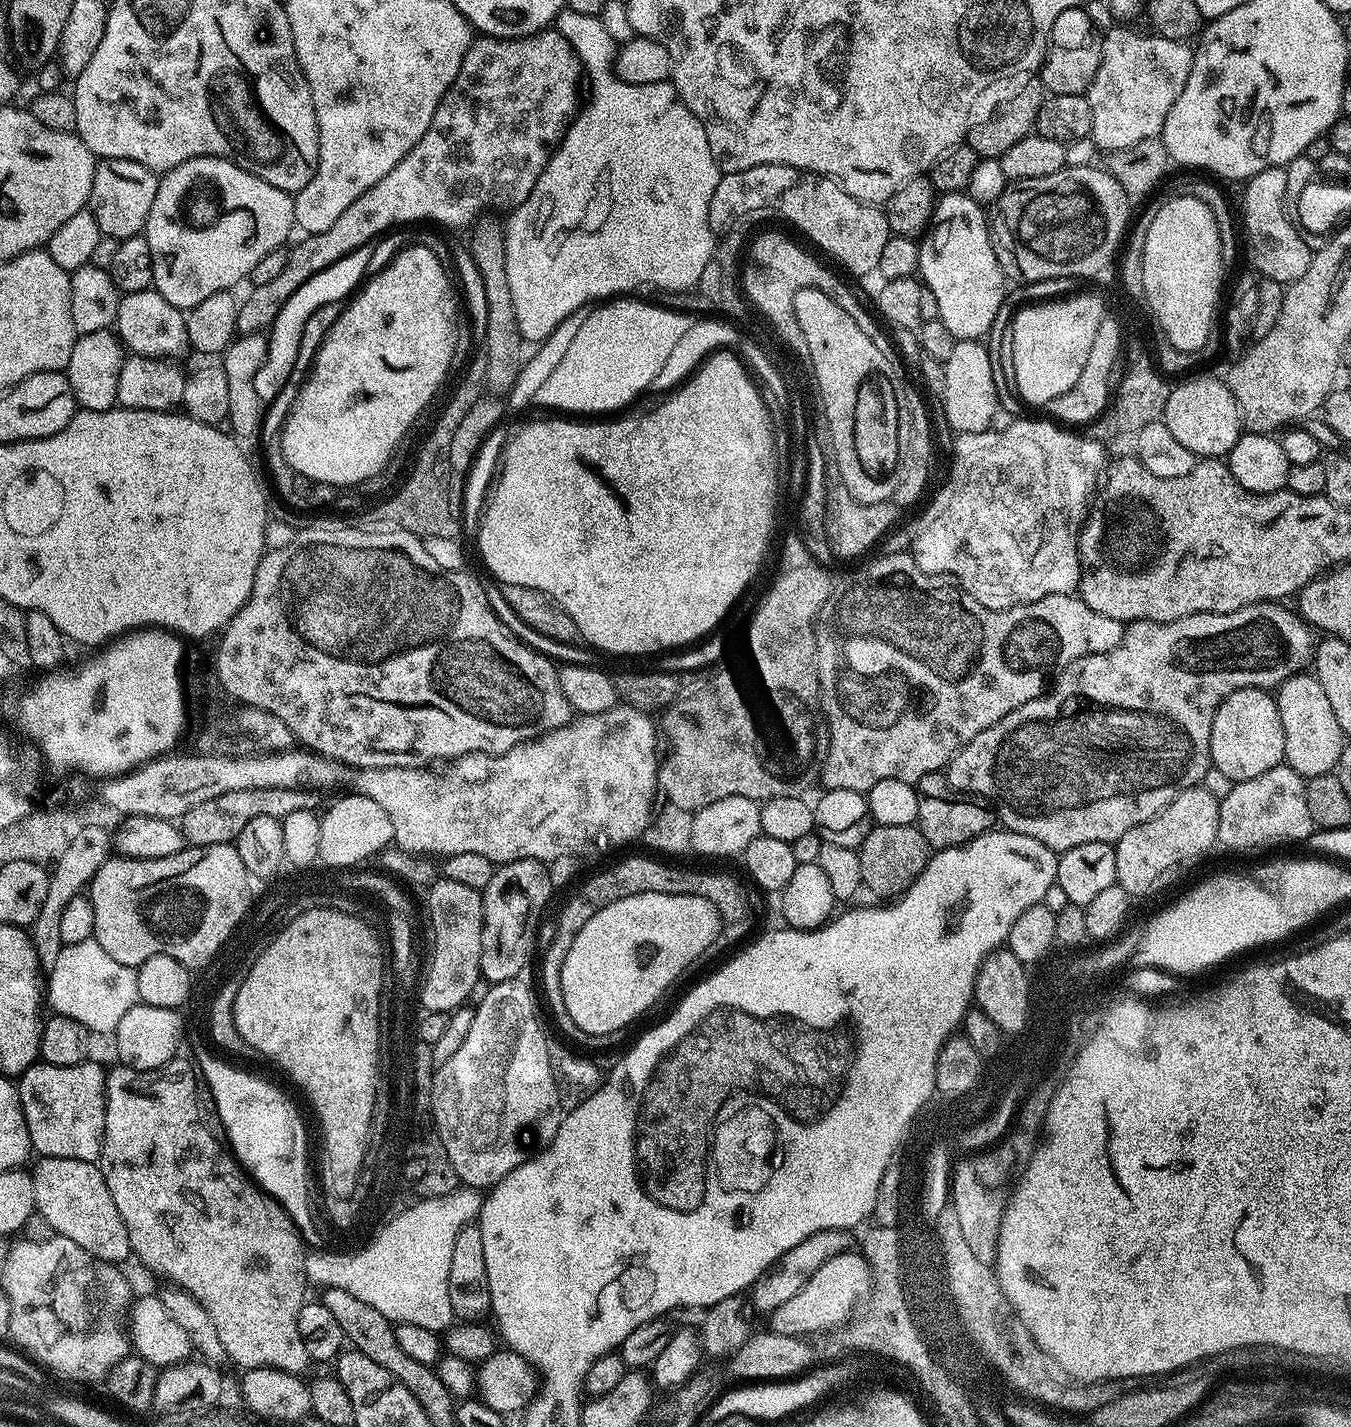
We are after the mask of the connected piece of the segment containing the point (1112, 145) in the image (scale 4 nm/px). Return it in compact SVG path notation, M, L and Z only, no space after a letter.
M1112 26L1103 33L1104 40L1099 41L1098 74L1094 74L1094 82L1090 82L1086 93L1090 102L1092 141L1097 149L1107 153L1134 146L1134 142L1157 139L1164 131L1166 114L1170 114L1170 106L1182 94L1182 86L1186 86L1192 69L1193 49L1185 41L1162 38L1147 31L1135 32L1128 27L1132 26Z

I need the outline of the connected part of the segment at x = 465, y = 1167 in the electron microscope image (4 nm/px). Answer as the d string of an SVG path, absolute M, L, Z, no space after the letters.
M524 978L491 985L482 1004L475 1007L474 1022L458 1054L435 1069L432 1078L432 1116L440 1145L445 1148L461 1185L491 1189L514 1170L537 1146L551 1142L566 1115L554 1074L550 1070L549 1037L536 1017L536 1000Z

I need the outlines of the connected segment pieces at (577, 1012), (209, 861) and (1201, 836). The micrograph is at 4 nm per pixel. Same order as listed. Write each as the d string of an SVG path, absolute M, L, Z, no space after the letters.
M647 892L646 894L634 894L630 898L618 898L618 902L610 902L610 906L598 910L598 914L594 914L594 918L590 918L590 922L586 922L586 926L582 926L582 930L578 930L578 938L574 938L574 942L570 946L566 958L562 962L562 997L565 999L566 1012L572 1017L574 1025L578 1026L579 1030L584 1030L588 1035L610 1034L611 1031L625 1031L628 1028L627 1024L634 1023L647 1008L654 1007L656 999L672 983L676 984L679 981L680 975L686 966L690 965L690 962L694 962L714 942L721 927L720 914L714 905L708 902L706 898L694 897L690 894Z
M231 843L186 846L178 854L170 854L170 858L135 860L129 856L113 855L94 874L91 884L86 889L86 895L94 906L94 930L92 935L98 942L98 946L102 946L102 950L106 950L106 954L110 954L110 958L114 958L114 962L122 962L122 966L137 969L142 962L146 962L146 958L154 958L158 954L176 956L178 960L189 960L189 962L198 962L200 958L206 957L214 958L212 948L216 948L216 944L220 944L220 940L224 940L228 928L232 928L232 924L236 924L236 916L240 916L240 912L244 912L244 896L248 896L248 892L244 892L242 858L238 858L235 843Z
M1203 786L1187 788L1174 798L1157 816L1126 830L1122 838L1117 840L1114 847L1116 850L1116 883L1126 890L1129 897L1144 896L1171 868L1176 868L1179 864L1184 864L1187 860L1192 860L1195 856L1200 856L1203 852L1208 852L1217 843L1218 834L1218 814L1220 813L1220 801L1210 794L1209 790Z

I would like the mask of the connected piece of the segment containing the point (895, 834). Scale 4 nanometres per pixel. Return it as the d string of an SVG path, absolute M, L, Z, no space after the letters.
M876 824L866 834L866 838L858 849L862 862L862 882L867 891L872 891L880 898L899 897L922 874L929 860L934 855L934 849L928 839L921 834L916 824L906 826L882 826Z

